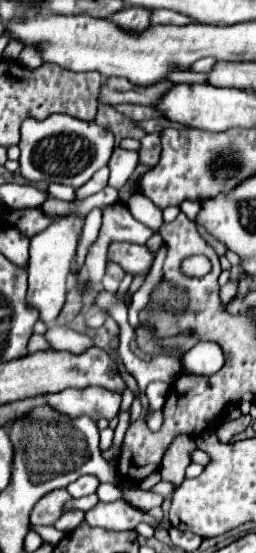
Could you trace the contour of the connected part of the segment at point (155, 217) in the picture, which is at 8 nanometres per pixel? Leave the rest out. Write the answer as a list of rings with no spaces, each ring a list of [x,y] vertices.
[[[133,194],[127,204],[129,204],[131,214],[139,222],[143,222],[145,226],[153,228],[155,232],[161,228],[161,224],[163,224],[163,210],[157,204],[153,204],[151,198],[147,198],[143,194]]]

